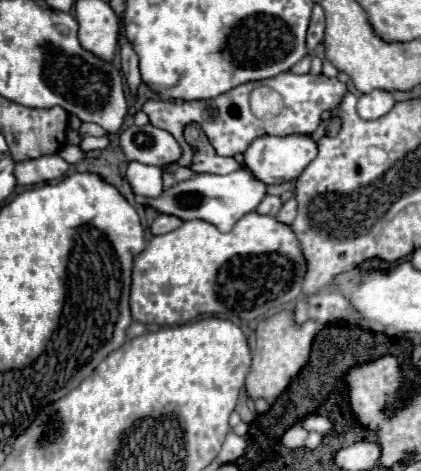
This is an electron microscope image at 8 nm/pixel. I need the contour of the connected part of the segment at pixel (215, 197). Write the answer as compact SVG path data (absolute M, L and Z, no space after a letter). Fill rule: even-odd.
M242 168L238 172L226 174L226 176L218 176L218 174L198 174L192 180L180 182L174 188L170 188L168 192L164 192L160 198L150 200L144 196L136 196L136 202L140 204L150 204L152 208L156 208L162 214L172 214L178 216L182 220L206 220L210 224L214 224L220 232L230 232L232 226L248 212L256 210L258 204L264 200L266 196L266 184L260 182L250 170Z

